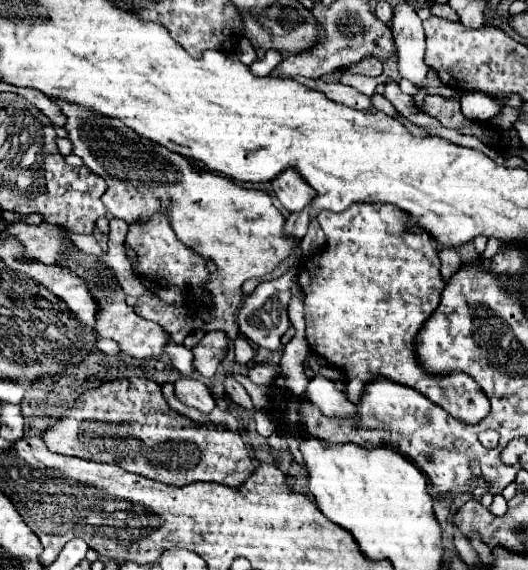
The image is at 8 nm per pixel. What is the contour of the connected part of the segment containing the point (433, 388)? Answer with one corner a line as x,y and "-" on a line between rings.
354,203
342,213
320,211
318,223
326,233
326,249
314,257
304,259
304,267
298,275
298,283
306,295
306,339
314,353
324,357
336,369
342,369
346,377
346,395
352,403
360,403
370,381
384,377
420,391
458,421
478,423
490,413
490,401
474,379
458,371
450,375
430,375
416,357
414,339
422,329
422,323
436,311
440,293
444,289
444,279
440,275
436,243
432,243
428,233
424,233
420,227
412,229
408,219
410,217
394,205

